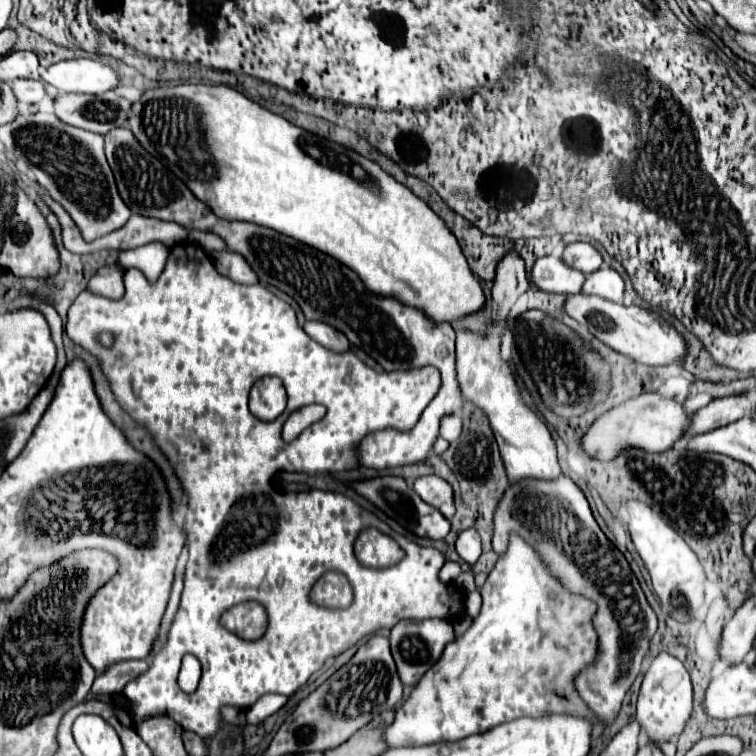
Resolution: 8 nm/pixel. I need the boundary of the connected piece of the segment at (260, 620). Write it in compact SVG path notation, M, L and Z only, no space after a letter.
M243 602L223 612L221 626L225 626L229 632L245 640L255 640L263 636L267 626L267 616L257 602Z

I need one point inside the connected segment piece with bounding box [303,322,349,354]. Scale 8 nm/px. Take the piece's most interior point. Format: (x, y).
(323, 334)

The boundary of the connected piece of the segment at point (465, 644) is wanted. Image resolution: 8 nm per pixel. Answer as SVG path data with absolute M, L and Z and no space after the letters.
M511 536L507 552L503 556L499 556L493 572L489 574L487 582L483 584L483 588L479 592L483 596L481 614L473 620L471 628L463 636L459 636L455 642L451 642L443 650L441 658L425 672L425 676L415 684L409 698L397 708L393 724L383 734L383 740L387 742L387 746L423 746L423 744L435 744L435 742L457 742L457 740L463 740L471 734L487 732L493 726L499 726L503 722L509 722L509 720L515 720L515 718L521 718L521 716L541 716L545 712L569 712L569 714L575 714L575 716L585 716L585 718L593 720L593 736L599 736L605 730L605 726L599 720L593 718L589 708L585 708L585 704L579 700L577 690L573 686L573 678L577 676L577 672L581 672L581 668L589 666L595 660L597 634L593 632L593 626L591 626L591 616L595 612L595 604L589 602L589 600L583 600L581 596L571 596L571 592L565 592L565 588L561 588L561 584L557 584L557 580L553 580L553 576L549 576L549 570L545 568L543 560L537 558L537 552L529 544L525 544L525 540L521 540L519 536Z

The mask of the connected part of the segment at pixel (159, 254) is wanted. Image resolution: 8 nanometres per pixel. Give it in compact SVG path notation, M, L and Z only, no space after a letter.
M151 242L139 248L122 251L120 254L119 263L124 268L137 268L147 276L147 280L153 282L165 268L169 248L161 242Z

